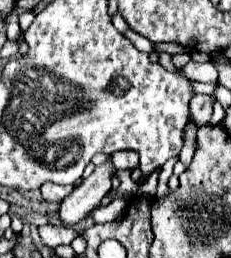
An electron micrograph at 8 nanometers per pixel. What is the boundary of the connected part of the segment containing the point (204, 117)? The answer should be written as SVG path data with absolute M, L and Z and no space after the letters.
M194 94L190 100L190 114L194 114L194 124L206 124L212 118L212 106L214 106L214 96L208 94Z

